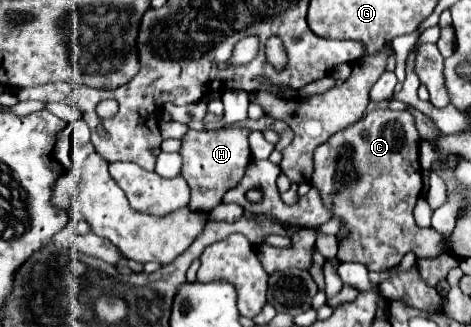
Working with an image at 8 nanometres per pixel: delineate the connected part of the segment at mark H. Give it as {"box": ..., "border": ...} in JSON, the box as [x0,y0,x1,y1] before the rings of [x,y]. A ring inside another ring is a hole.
{"box":[181,128,251,212],"border":[[[219,128],[213,132],[197,132],[189,130],[181,140],[181,158],[183,168],[181,176],[187,180],[191,188],[191,200],[187,204],[193,212],[211,212],[221,204],[221,198],[227,190],[237,186],[241,176],[245,174],[247,164],[251,162],[251,150],[247,142],[249,130],[245,128]]]}

